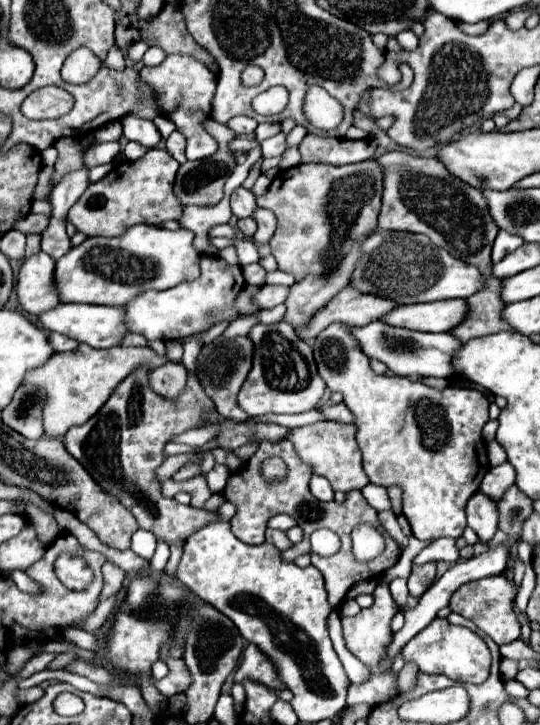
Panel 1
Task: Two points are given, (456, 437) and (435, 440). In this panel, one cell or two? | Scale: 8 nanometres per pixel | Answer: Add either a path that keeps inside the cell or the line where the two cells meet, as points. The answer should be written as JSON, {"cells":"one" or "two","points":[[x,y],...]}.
{"cells":"one","points":[[445,441]]}

